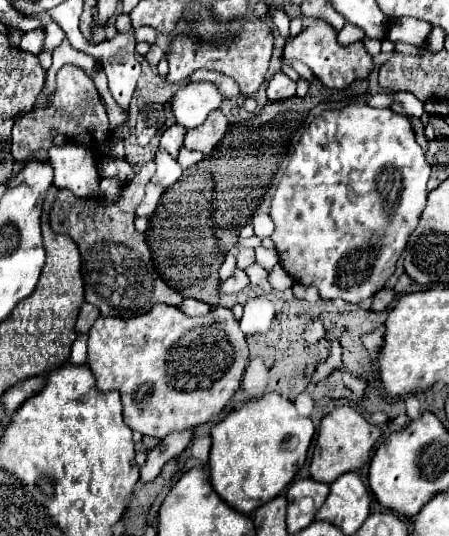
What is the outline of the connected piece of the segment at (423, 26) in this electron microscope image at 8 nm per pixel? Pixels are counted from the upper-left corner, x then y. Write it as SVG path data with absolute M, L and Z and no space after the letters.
M402 17L402 19L396 19L394 23L390 23L386 39L394 41L394 43L404 41L410 45L420 45L424 41L424 37L428 37L430 31L432 31L432 25L428 25L426 21Z

